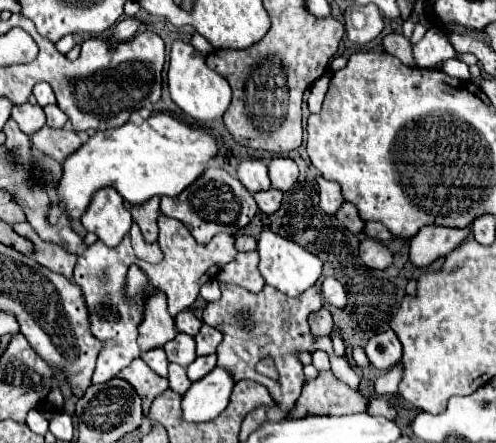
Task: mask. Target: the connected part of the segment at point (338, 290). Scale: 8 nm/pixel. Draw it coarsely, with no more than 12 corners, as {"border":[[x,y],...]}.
{"border":[[335,277],[323,281],[323,297],[337,309],[345,309],[347,293]]}

